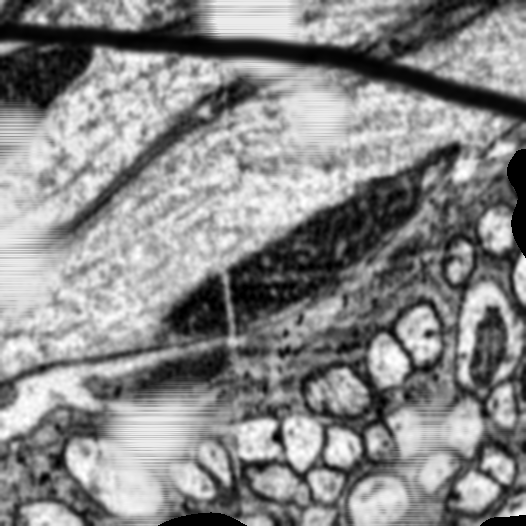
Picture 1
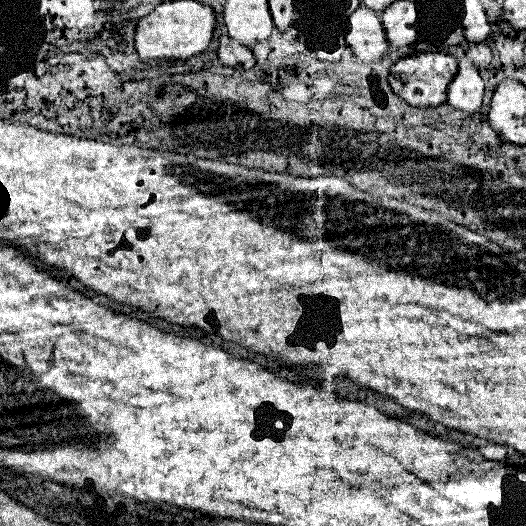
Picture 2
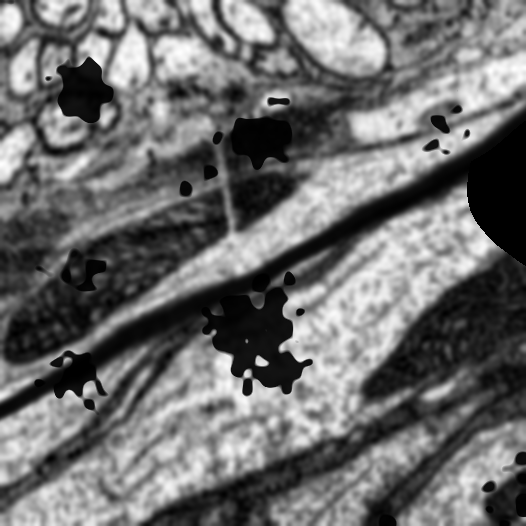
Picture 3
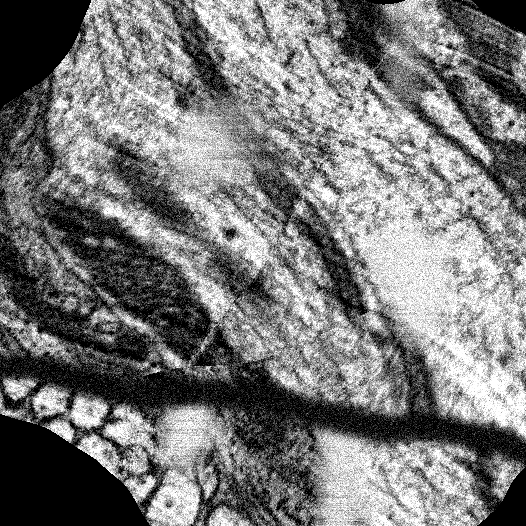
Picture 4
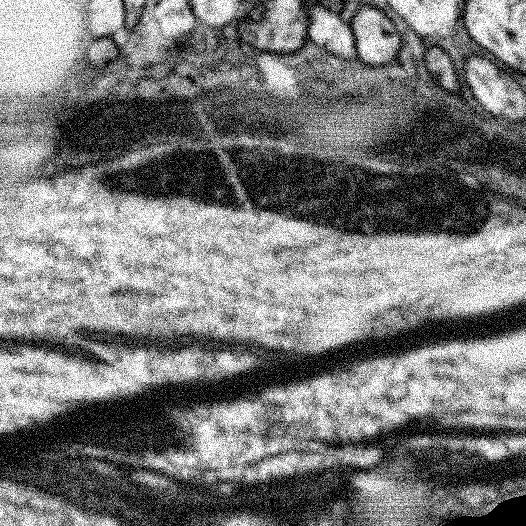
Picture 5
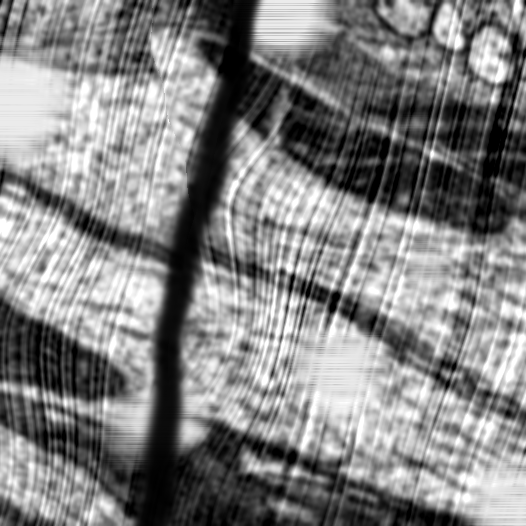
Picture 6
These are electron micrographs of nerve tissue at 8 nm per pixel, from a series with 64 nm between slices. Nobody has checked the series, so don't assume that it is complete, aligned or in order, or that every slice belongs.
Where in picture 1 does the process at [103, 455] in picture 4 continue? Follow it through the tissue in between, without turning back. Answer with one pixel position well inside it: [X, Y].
[276, 481]

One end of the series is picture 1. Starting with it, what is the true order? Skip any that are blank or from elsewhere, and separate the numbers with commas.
1, 3, 5, 6, 2, 4

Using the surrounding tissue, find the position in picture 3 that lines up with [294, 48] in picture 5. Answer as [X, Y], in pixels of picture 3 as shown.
[61, 139]

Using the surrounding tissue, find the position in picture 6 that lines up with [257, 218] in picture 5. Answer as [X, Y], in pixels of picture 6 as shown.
[276, 150]

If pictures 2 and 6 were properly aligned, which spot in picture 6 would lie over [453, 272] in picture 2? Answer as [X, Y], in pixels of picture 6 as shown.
[421, 196]

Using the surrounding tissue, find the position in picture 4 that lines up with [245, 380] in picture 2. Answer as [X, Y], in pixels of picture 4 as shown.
[365, 265]

